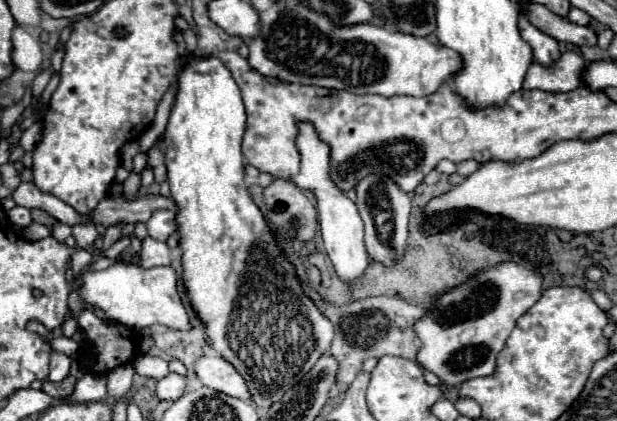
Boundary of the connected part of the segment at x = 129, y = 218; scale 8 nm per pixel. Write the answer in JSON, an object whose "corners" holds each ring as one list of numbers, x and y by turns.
{"corners":[[161,194,153,196,139,196,139,198,103,198,99,206,93,210,95,224,111,226,117,222,135,224,135,222,147,222,155,210,171,210,177,208,171,198,165,198]]}

